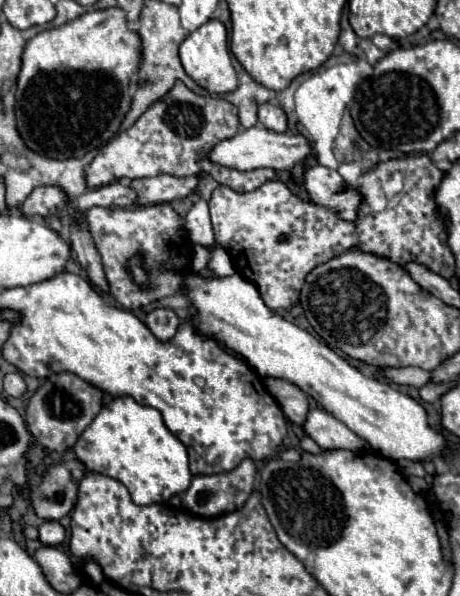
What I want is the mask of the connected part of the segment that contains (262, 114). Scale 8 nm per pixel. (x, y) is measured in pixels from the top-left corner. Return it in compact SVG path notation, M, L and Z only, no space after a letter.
M263 103L259 107L259 123L271 131L277 133L285 133L287 131L287 115L281 107L271 105L271 103Z

